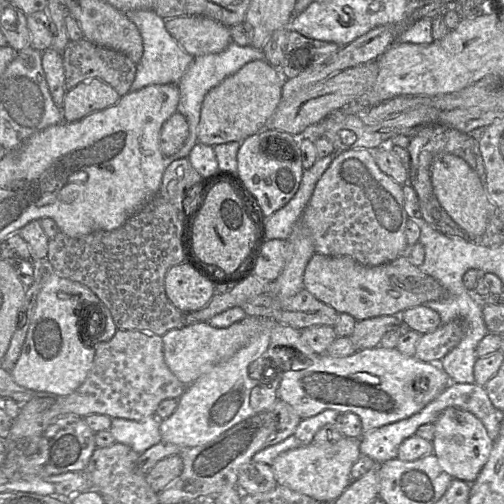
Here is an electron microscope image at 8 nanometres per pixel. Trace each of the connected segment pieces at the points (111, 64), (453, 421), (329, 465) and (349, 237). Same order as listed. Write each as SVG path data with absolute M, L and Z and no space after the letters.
M86 39L69 41L62 52L62 58L66 91L70 91L83 81L98 78L112 86L122 97L130 91L136 74L136 64L128 56L119 51L101 47Z
M457 407L446 408L433 422L433 454L453 479L473 483L487 462L493 441L482 422L471 412Z
M343 436L334 444L310 443L282 452L270 466L277 484L320 502L333 503L351 483L351 467L360 455L360 437Z
M352 149L337 153L330 166L327 168L327 170L323 173L323 175L317 182L312 196L310 197L308 204L302 212L302 215L300 217L300 223L306 226L310 231L314 243L315 253L330 256L348 256L359 263L365 263L368 265L381 265L387 262L391 262L401 256L402 251L407 247L406 223L408 219L409 217L405 209L403 185L395 182L391 177L381 171L372 155L371 150Z

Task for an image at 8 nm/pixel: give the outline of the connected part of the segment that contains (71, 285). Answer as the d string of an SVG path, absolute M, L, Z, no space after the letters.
M49 269L11 377L28 391L67 397L83 384L93 366L94 340L109 342L116 332L110 310L87 286Z

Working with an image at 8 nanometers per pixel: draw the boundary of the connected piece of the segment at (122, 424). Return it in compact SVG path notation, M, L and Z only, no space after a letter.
M148 416L140 421L124 418L111 418L110 433L116 443L129 446L139 455L162 441L159 425L160 420Z

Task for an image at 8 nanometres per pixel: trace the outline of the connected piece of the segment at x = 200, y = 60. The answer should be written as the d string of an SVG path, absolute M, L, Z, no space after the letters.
M231 42L229 46L220 53L194 57L177 83L180 98L176 111L185 116L189 125L189 136L176 154L167 157L168 164L177 159L187 158L190 151L197 143L197 128L200 121L202 102L208 91L221 83L226 77L236 73L247 63L255 60L266 60L263 49L256 49L251 46L242 47L234 42Z

